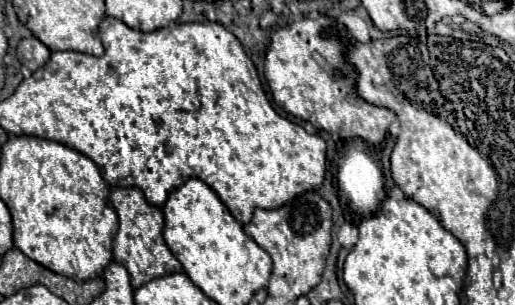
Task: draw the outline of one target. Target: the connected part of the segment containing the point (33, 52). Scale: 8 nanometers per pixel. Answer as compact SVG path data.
M28 37L18 43L18 61L26 65L30 71L40 69L48 61L48 57L50 57L50 49L36 37Z

